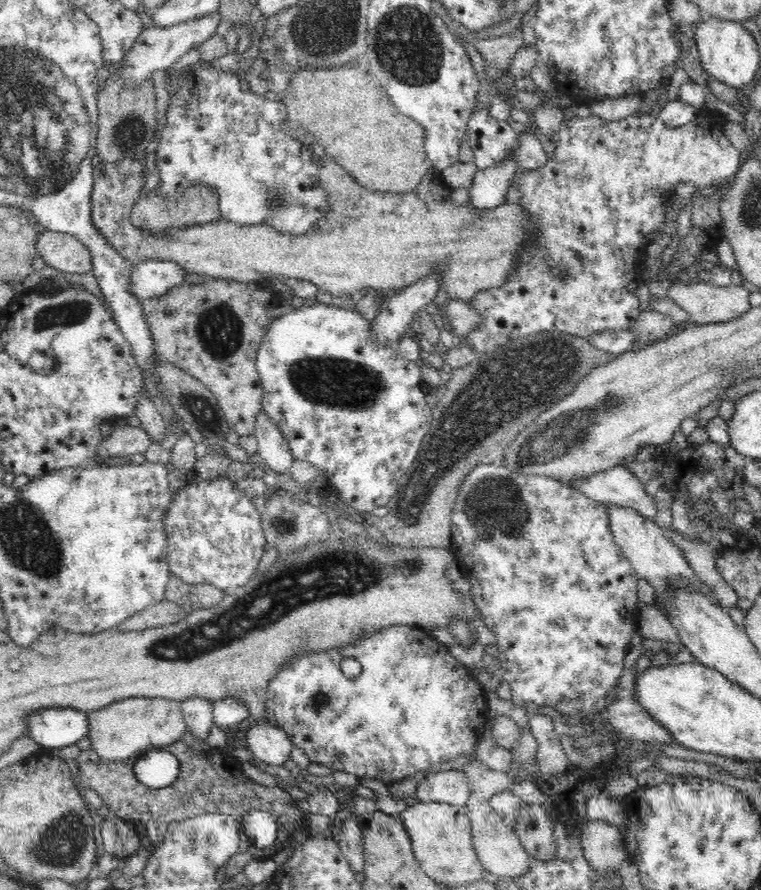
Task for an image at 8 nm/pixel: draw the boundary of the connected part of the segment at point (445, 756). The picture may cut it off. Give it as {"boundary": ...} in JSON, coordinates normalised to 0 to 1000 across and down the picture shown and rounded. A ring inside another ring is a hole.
{"boundary":[[[518,702],[509,707],[491,709],[476,716],[465,724],[439,728],[439,730],[423,730],[423,733],[399,733],[392,739],[371,748],[353,766],[351,775],[351,796],[360,800],[363,815],[371,818],[381,828],[385,838],[397,840],[405,848],[407,856],[426,858],[431,863],[452,865],[466,870],[470,874],[485,874],[503,880],[514,880],[541,872],[543,870],[560,867],[573,858],[591,856],[602,849],[616,849],[623,843],[623,836],[629,833],[631,826],[644,809],[641,784],[633,772],[622,769],[623,762],[612,752],[612,748],[594,736],[586,725],[573,720],[564,709],[555,706],[539,704],[536,702]],[[455,739],[465,739],[476,746],[476,756],[463,765],[447,752],[447,746]]]}

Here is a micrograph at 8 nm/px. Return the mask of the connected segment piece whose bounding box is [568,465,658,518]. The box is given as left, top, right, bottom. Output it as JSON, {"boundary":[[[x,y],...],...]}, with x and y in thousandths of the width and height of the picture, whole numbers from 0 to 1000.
{"boundary":[[[820,522],[770,537],[748,539],[746,545],[795,570],[830,571],[854,582],[859,582],[865,575],[859,557],[855,558],[846,552],[846,544]]]}

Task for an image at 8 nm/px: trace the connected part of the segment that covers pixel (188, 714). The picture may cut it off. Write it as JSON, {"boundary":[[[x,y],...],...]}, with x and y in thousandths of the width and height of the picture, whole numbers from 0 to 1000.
{"boundary":[[[247,784],[238,789],[238,798],[246,820],[258,830],[269,833],[283,813],[280,789],[271,784]]]}

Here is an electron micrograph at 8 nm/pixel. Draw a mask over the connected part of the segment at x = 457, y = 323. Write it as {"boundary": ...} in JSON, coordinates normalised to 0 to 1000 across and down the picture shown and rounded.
{"boundary":[[[595,336],[586,346],[577,352],[572,352],[578,363],[587,362],[594,365],[594,373],[603,381],[611,379],[618,372],[627,371],[627,366],[633,362],[631,354],[623,349],[615,338]]]}

